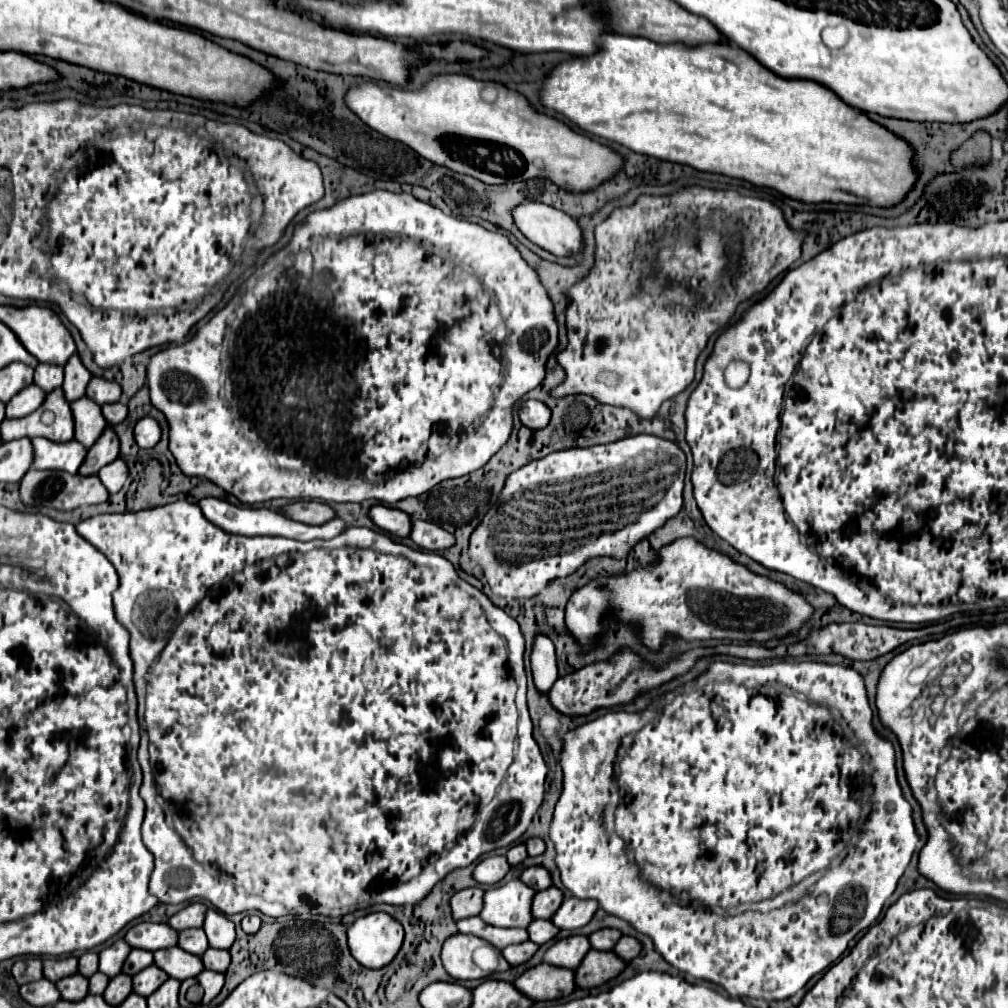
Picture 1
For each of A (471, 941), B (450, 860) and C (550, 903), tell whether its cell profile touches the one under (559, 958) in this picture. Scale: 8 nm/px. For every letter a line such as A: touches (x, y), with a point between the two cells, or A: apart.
A: apart
B: apart
C: apart

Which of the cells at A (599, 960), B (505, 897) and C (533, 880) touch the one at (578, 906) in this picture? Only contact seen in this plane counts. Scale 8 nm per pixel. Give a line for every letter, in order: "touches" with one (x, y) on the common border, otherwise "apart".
A: apart
B: apart
C: apart

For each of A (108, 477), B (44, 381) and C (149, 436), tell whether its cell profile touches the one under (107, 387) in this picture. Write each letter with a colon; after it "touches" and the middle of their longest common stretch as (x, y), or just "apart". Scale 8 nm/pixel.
A: apart
B: apart
C: apart

